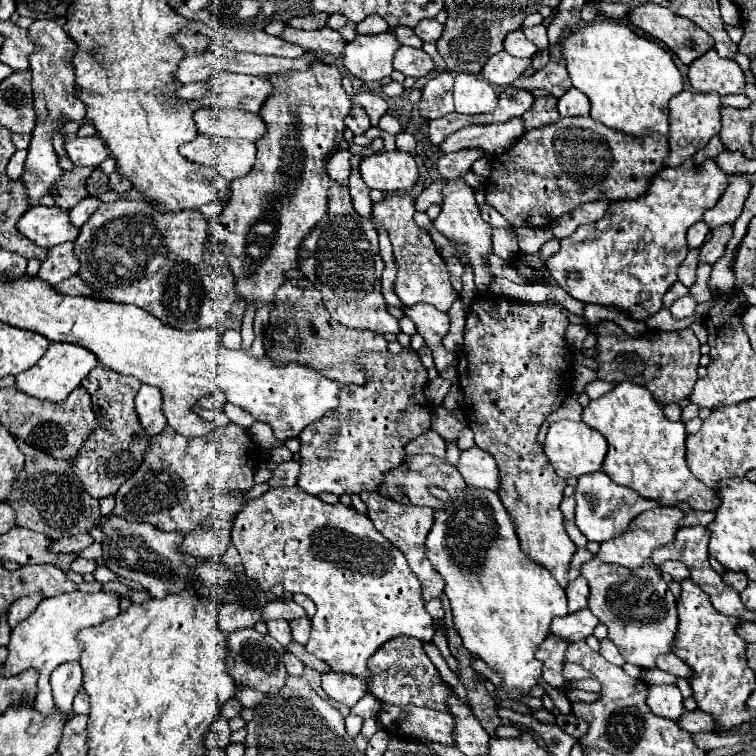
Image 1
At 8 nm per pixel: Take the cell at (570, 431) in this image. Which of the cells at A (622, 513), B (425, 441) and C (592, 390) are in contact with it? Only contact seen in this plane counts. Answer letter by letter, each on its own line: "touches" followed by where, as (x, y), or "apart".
A: touches (590, 472)
B: apart
C: apart

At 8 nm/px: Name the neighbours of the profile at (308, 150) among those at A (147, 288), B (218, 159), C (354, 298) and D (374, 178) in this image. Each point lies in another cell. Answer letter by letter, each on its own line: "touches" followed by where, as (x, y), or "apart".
A: touches (228, 264)
B: touches (252, 165)
C: touches (314, 226)
D: apart

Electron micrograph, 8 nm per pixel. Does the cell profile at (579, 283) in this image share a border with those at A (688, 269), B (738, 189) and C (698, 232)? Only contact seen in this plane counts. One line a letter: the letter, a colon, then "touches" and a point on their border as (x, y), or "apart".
A: touches (681, 264)
B: touches (717, 200)
C: touches (686, 233)

